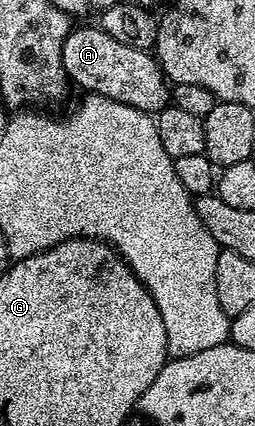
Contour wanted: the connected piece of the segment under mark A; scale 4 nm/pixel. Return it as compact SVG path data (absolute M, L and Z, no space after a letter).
M99 26L73 27L66 42L62 42L62 66L69 81L75 87L77 84L78 87L85 88L85 93L105 96L149 114L159 114L163 108L169 107L170 81L161 70L155 55L151 51L134 50L134 46L117 42Z

